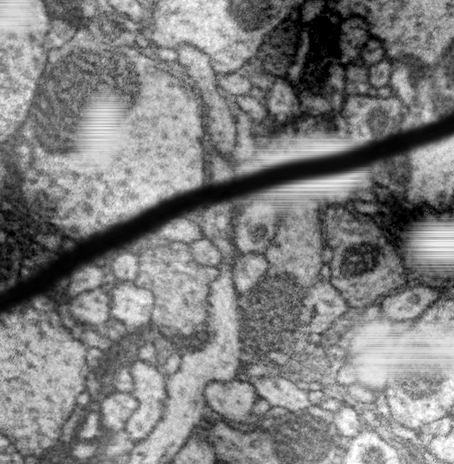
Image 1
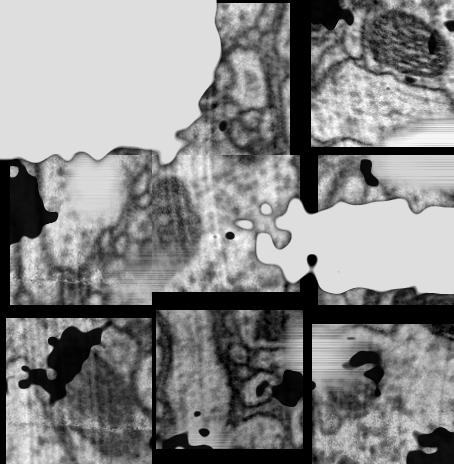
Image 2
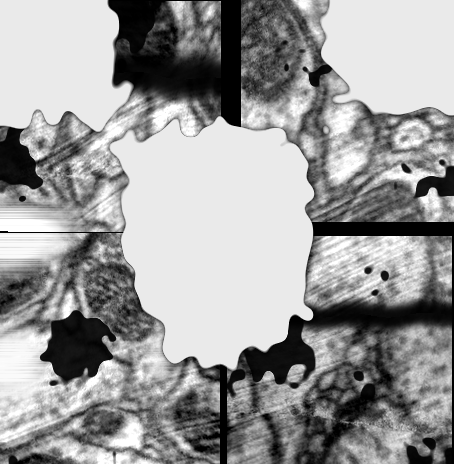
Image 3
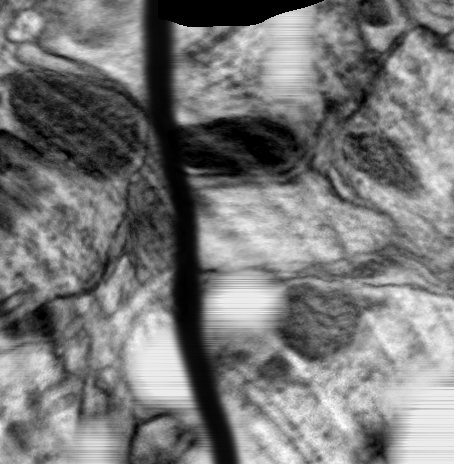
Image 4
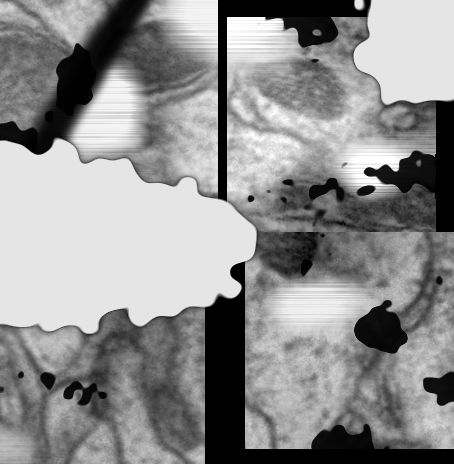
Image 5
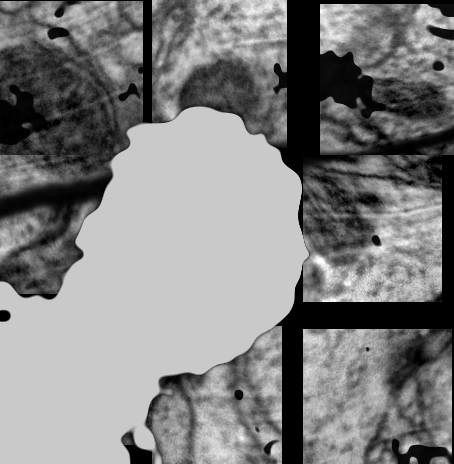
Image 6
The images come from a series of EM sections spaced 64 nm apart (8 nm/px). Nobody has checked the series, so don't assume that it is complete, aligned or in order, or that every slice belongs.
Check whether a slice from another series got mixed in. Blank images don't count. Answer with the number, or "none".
1

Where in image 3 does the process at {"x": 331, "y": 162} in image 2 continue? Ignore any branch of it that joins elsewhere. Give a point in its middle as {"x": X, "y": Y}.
{"x": 35, "y": 127}

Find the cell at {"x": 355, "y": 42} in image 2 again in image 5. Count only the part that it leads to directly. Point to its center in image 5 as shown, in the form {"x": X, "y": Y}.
{"x": 238, "y": 104}

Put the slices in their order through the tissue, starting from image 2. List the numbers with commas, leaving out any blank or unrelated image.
2, 3, 5, 4, 6

